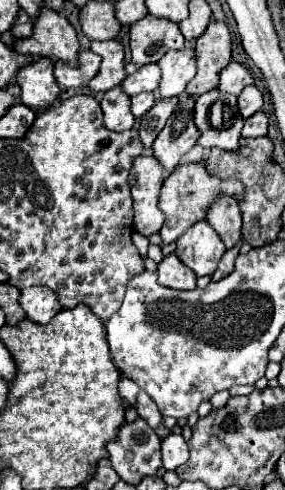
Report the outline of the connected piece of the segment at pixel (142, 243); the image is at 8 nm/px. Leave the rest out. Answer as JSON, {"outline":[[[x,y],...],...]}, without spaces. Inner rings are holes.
{"outline":[[[133,231],[131,239],[133,244],[137,247],[141,257],[145,259],[147,257],[148,247],[150,244],[148,238],[137,233],[137,231]]]}

